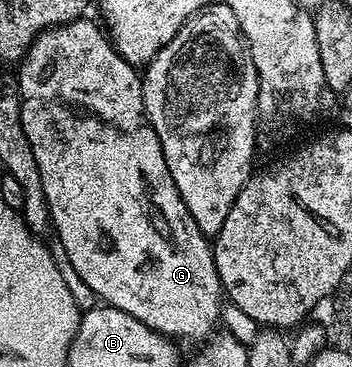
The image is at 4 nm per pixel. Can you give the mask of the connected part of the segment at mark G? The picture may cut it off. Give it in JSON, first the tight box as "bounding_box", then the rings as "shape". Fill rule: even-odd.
{"bounding_box":[18,17,222,340],"shape":[[[81,17],[63,23],[61,27],[51,27],[50,30],[43,31],[41,35],[36,36],[19,64],[21,67],[20,75],[18,74],[18,91],[22,105],[22,129],[26,129],[26,141],[30,141],[30,149],[34,149],[38,173],[42,173],[42,190],[46,193],[46,201],[52,214],[55,238],[60,238],[60,243],[64,246],[64,255],[68,258],[73,273],[100,298],[97,300],[103,301],[109,307],[122,309],[122,313],[130,313],[130,317],[138,317],[142,325],[163,335],[181,335],[184,339],[207,340],[217,330],[222,310],[222,288],[218,269],[214,265],[209,236],[204,235],[202,229],[198,229],[194,217],[190,217],[190,209],[186,209],[186,201],[182,201],[182,193],[178,193],[178,185],[174,185],[174,177],[170,177],[170,169],[166,165],[158,133],[154,133],[154,129],[148,124],[144,112],[141,72],[116,52],[111,38],[102,30],[101,24],[97,23],[91,23],[88,17]]]}

